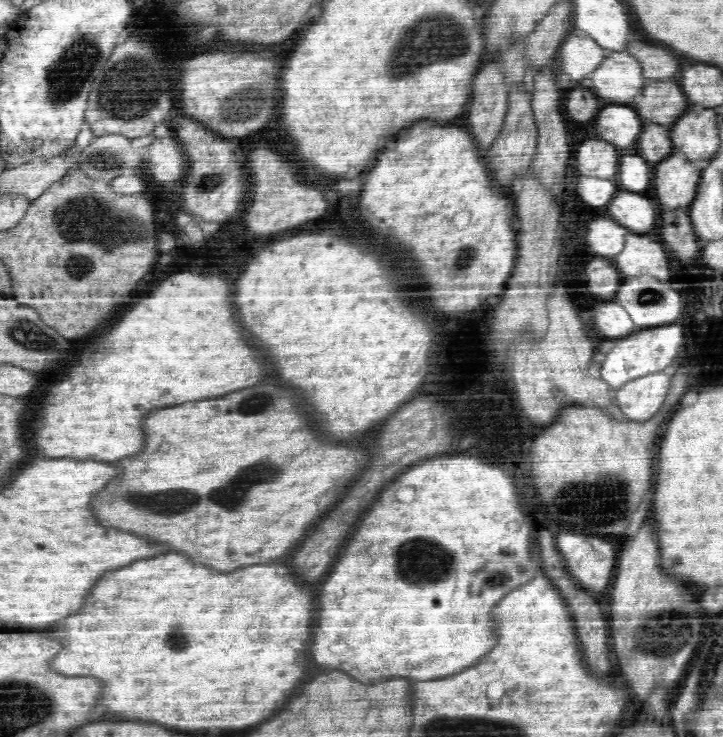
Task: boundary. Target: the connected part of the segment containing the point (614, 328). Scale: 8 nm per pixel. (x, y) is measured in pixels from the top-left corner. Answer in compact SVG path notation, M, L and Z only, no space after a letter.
M615 300L614 302L601 304L596 310L588 314L594 314L594 316L588 316L588 318L594 318L592 320L594 322L593 326L596 326L608 338L628 336L628 334L632 334L636 330L628 311Z

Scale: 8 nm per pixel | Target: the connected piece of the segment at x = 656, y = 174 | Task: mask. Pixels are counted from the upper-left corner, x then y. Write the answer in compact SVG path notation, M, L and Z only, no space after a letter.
M673 152L659 162L653 172L654 192L660 210L668 212L674 208L687 207L695 202L707 160L688 160L682 152Z

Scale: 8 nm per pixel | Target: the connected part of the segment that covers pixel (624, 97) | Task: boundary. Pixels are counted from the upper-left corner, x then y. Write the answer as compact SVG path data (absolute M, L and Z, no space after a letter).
M613 52L606 61L604 61L594 72L585 77L585 83L592 88L593 92L598 94L598 97L602 100L608 100L608 102L628 102L632 96L639 97L638 94L642 94L644 89L644 75L642 75L642 67L640 62L628 52Z

